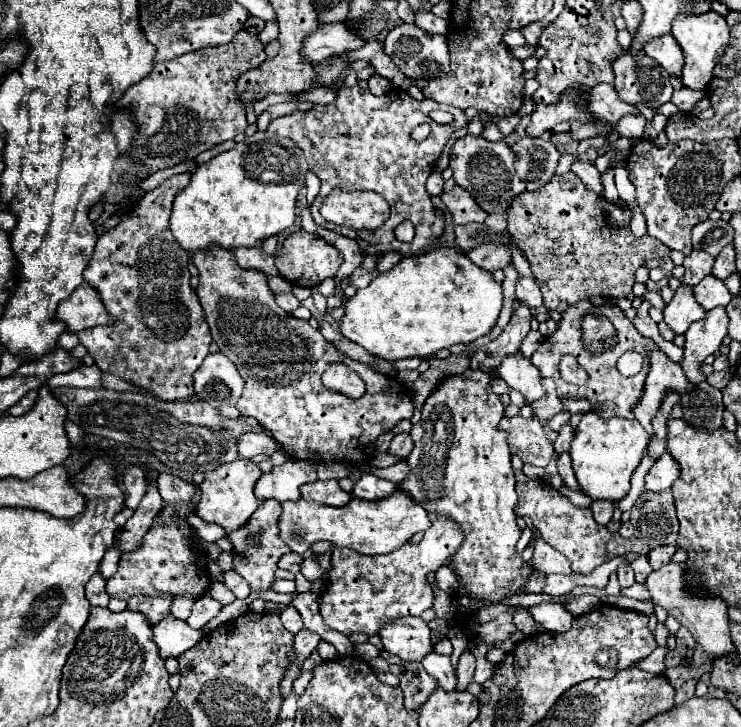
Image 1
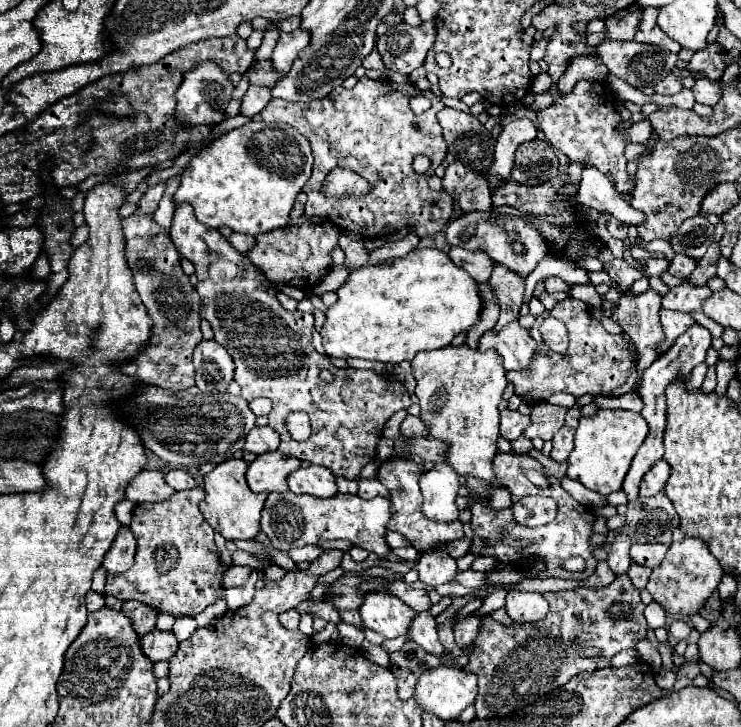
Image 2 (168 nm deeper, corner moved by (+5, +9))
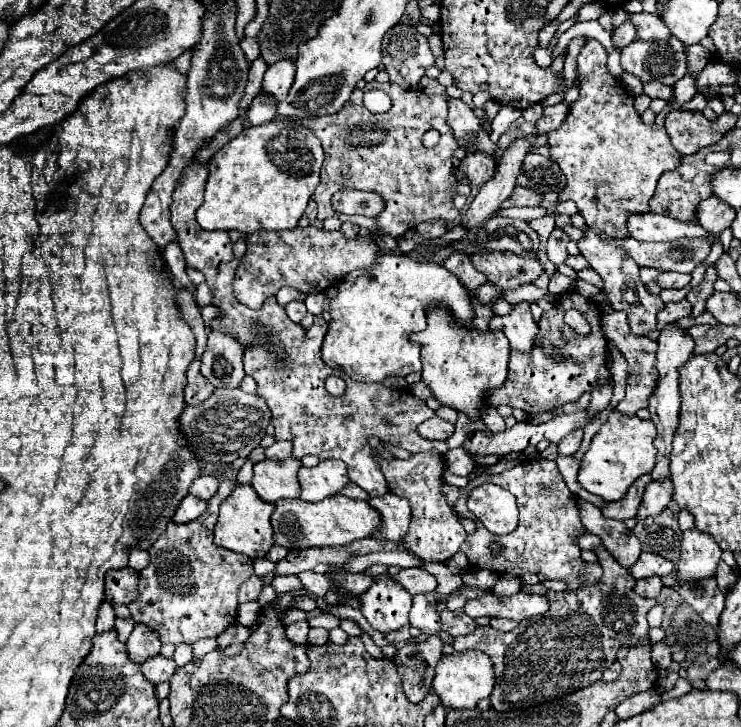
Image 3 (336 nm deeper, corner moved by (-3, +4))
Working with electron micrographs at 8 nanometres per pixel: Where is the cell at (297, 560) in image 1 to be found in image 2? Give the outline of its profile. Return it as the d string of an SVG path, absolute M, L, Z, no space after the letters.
M310 545L310 547L298 547L298 549L290 549L288 551L288 557L296 563L302 563L302 561L314 561L320 553L324 553L326 549L320 549L316 545Z

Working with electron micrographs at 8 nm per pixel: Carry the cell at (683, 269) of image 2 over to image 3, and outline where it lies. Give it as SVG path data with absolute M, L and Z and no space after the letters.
M662 272L656 278L660 288L684 288L690 284L690 274L678 274L678 272Z

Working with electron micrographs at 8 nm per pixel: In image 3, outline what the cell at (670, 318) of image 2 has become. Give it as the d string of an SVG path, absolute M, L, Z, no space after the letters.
M668 324L658 338L658 350L656 350L656 370L658 370L658 382L656 390L652 392L648 400L648 410L650 410L650 420L658 428L656 436L656 448L658 448L658 458L656 458L656 468L652 472L652 480L666 480L670 478L670 452L672 452L672 438L678 428L678 410L680 410L680 390L678 390L678 368L692 356L694 340L686 334L686 330L676 328L676 324Z

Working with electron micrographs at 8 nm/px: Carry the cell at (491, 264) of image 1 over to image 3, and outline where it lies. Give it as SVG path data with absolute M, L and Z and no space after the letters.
M452 252L452 254L442 262L442 266L446 266L446 270L450 270L470 292L488 282L486 276L484 276L482 272L478 272L478 270L472 266L468 254Z

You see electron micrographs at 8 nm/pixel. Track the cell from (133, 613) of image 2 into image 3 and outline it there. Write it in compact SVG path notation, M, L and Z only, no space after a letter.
M134 626L130 638L126 640L128 656L136 664L142 664L148 658L156 656L160 652L160 646L162 644L158 642L158 634L154 630L148 630L148 626Z

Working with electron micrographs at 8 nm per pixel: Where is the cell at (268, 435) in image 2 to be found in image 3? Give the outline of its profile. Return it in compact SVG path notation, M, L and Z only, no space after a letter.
M274 442L270 448L266 448L268 460L286 460L292 458L292 442Z

